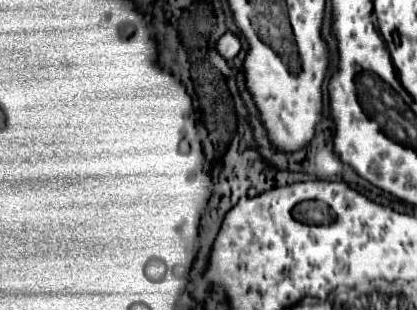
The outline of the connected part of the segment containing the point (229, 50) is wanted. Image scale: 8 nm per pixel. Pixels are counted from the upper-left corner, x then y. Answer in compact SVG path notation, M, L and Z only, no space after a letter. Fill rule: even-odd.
M224 34L218 42L216 42L216 52L222 56L222 58L226 58L226 60L230 60L230 58L234 58L238 52L240 52L240 40L238 40L238 36L234 36L234 34Z

